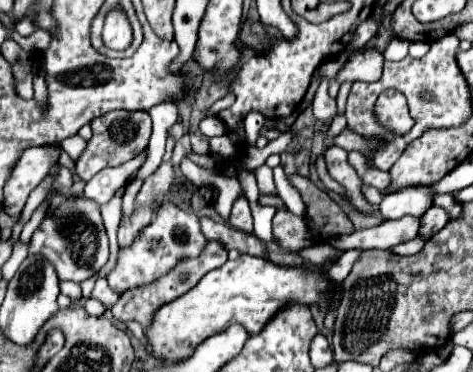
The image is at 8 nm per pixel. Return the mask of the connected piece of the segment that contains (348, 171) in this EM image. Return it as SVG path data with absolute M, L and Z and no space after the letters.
M329 147L325 151L325 163L327 163L327 169L331 173L331 177L343 185L345 189L345 195L349 199L349 203L361 211L361 213L377 213L379 211L379 205L373 205L369 203L365 197L363 197L363 191L361 191L361 177L357 175L357 171L351 167L351 163L347 161L347 151L341 151L339 147Z

